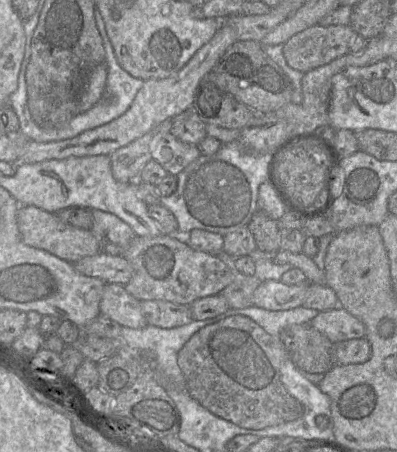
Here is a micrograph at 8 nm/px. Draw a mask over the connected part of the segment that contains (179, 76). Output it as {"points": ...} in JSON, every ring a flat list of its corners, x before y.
{"points":[[222,25,211,40,203,45,176,74,163,79,145,80,125,113,70,139,45,143,28,141,18,164,61,160,71,156,110,155,115,150,144,136,166,119,171,119,191,108,196,88,202,78,213,71,225,51,237,40,236,30,231,26]]}

